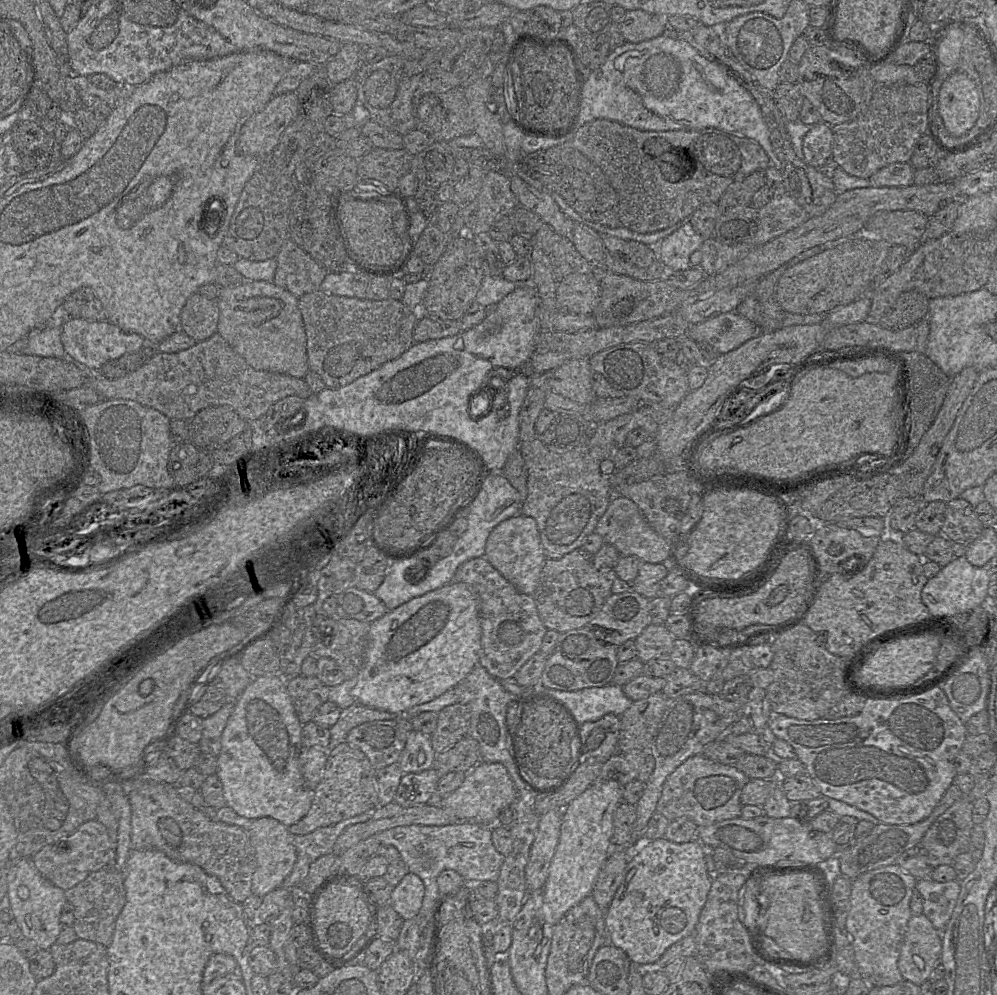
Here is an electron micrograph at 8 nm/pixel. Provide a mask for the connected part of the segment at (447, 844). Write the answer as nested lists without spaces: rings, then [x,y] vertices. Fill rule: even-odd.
[[[464,822],[443,826],[405,825],[396,826],[375,834],[380,844],[393,845],[410,873],[419,876],[425,887],[421,908],[414,918],[420,928],[421,953],[429,947],[433,930],[433,913],[439,902],[437,877],[443,870],[454,870],[467,884],[482,881],[497,881],[505,856],[500,854],[492,843],[491,825]]]

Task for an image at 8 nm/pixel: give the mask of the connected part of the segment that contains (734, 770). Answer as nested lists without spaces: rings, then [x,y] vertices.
[[[697,754],[686,759],[666,779],[656,812],[669,821],[688,818],[698,828],[741,816],[741,793],[749,778],[736,766],[725,765]]]

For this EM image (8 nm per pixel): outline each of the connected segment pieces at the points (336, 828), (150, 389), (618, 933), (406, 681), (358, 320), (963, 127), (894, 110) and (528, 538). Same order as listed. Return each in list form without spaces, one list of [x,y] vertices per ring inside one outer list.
[[[364,812],[336,824],[319,827],[305,835],[291,835],[297,859],[291,873],[284,879],[281,887],[297,889],[299,892],[299,884],[306,877],[311,863],[320,856],[332,852],[336,839],[346,827],[365,822],[370,817],[371,812]]]
[[[217,332],[188,349],[174,353],[156,353],[142,366],[117,379],[89,377],[85,384],[91,386],[103,400],[133,400],[163,413],[170,420],[190,420],[201,409],[226,405],[245,421],[255,422],[277,401],[287,396],[306,399],[313,393],[303,378],[252,368]]]
[[[662,837],[644,841],[637,848],[637,854],[629,858],[624,879],[605,910],[605,925],[608,942],[622,949],[632,964],[651,967],[670,946],[694,931],[712,885],[705,862],[706,854],[707,848],[698,839],[676,843]]]
[[[450,582],[389,610],[371,622],[365,659],[356,675],[357,683],[351,690],[356,702],[406,715],[411,707],[453,689],[479,665],[479,604],[478,595],[469,585]]]
[[[318,290],[299,297],[298,308],[306,334],[309,369],[321,377],[327,388],[337,389],[350,384],[387,361],[398,358],[415,343],[413,331],[419,319],[419,312],[410,310],[401,300],[392,298],[385,300],[359,299],[357,297],[327,295]]]
[[[953,73],[939,92],[939,114],[951,136],[966,134],[980,113],[980,98],[974,81],[966,73]]]
[[[876,83],[868,107],[856,119],[832,126],[832,159],[848,174],[870,178],[889,164],[910,162],[917,142],[929,132],[929,122],[926,83]]]
[[[518,514],[498,524],[486,540],[484,557],[520,593],[533,595],[546,559],[536,520]]]

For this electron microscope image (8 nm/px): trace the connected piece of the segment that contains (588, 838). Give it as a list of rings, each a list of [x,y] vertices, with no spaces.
[[[596,780],[562,810],[559,842],[543,887],[544,917],[550,924],[556,925],[569,909],[592,895],[596,878],[612,850],[613,814],[623,801],[623,788],[616,780]]]

